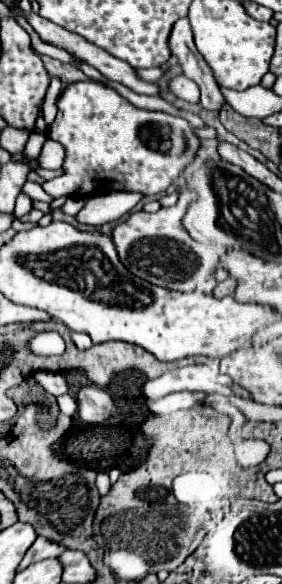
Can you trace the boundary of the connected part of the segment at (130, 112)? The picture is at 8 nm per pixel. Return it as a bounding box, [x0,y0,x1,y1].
[43,80,199,198]

